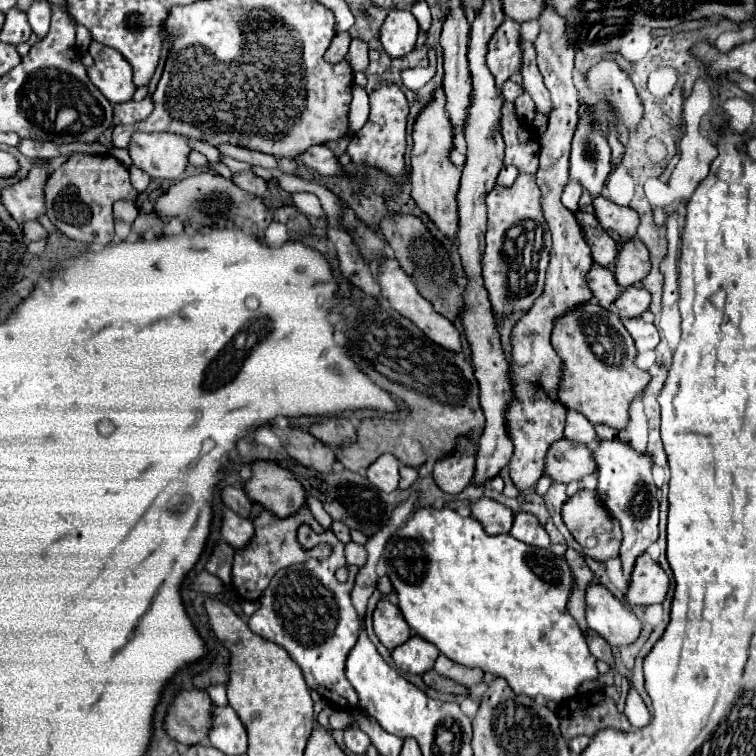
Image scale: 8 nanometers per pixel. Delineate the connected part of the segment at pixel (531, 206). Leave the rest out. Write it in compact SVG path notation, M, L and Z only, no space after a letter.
M520 172L512 186L494 186L486 196L486 204L488 230L486 250L482 254L482 276L490 294L490 304L498 316L510 316L516 310L530 310L544 290L544 276L550 262L550 236L536 176Z

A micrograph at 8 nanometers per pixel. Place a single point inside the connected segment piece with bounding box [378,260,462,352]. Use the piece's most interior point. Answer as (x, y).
(397, 288)

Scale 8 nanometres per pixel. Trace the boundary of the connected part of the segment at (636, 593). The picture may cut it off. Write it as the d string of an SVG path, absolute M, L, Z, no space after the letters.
M638 556L634 570L630 574L630 584L624 594L624 600L632 606L648 606L656 602L664 602L670 580L666 572L648 556Z

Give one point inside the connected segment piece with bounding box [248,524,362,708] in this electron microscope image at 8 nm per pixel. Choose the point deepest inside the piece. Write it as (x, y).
(306, 610)

